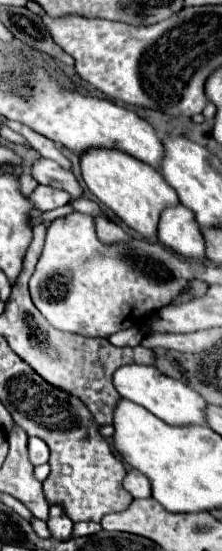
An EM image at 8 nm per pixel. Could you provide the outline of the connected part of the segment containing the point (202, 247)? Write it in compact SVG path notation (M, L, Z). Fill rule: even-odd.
M176 205L176 207L170 207L162 213L160 217L160 223L158 223L158 237L162 241L164 247L172 249L174 253L182 255L184 259L192 257L192 259L200 259L200 261L206 261L206 243L204 243L204 237L202 237L202 231L198 227L198 223L194 221L194 215L188 213L188 209L184 205Z

